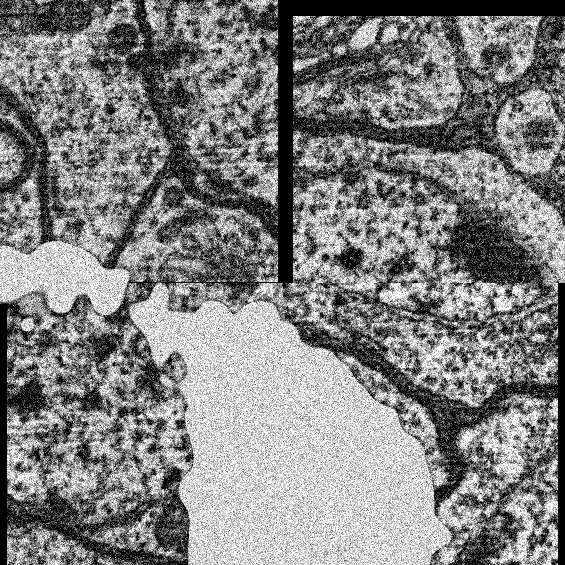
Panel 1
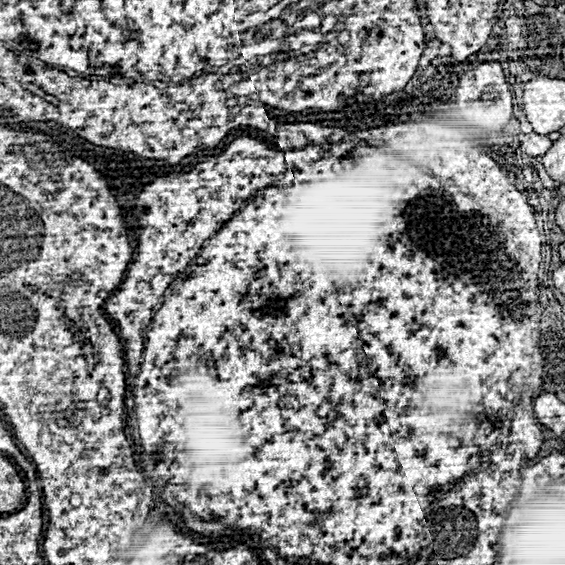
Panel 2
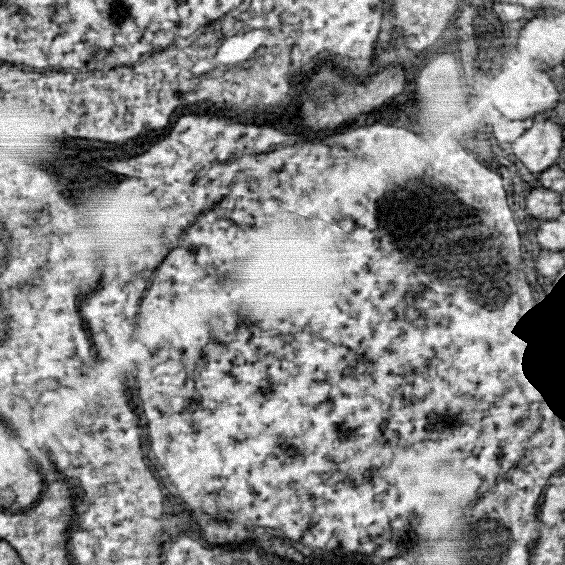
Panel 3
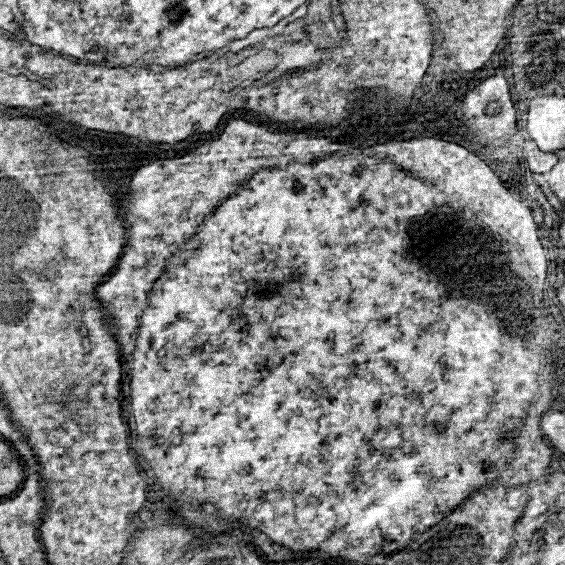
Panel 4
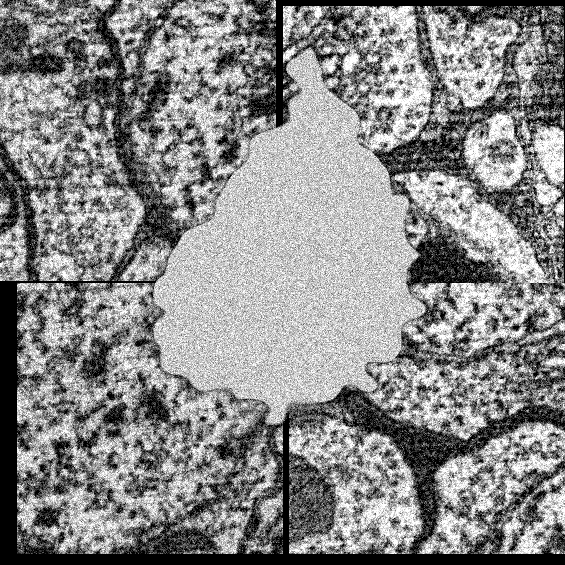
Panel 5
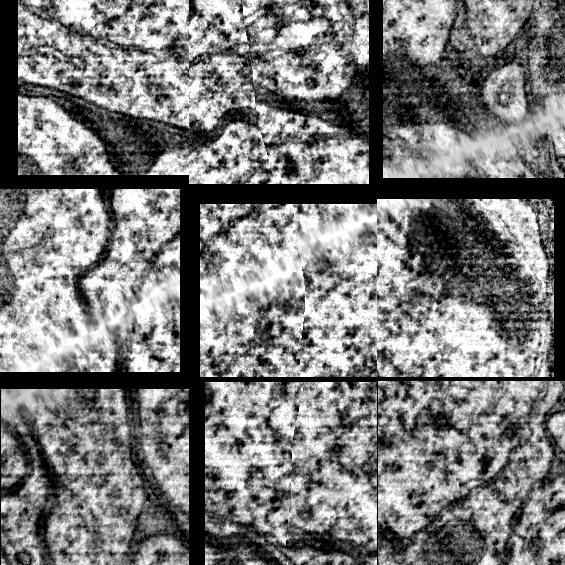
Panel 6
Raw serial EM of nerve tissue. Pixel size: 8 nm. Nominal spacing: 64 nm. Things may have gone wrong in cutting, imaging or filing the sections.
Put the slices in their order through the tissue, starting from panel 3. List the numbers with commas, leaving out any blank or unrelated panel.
3, 6, 4, 2, 5, 1

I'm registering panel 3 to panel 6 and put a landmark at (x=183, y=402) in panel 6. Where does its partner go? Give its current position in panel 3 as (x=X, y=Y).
(x=187, y=398)

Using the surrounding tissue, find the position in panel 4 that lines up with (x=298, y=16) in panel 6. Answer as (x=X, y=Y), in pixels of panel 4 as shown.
(x=294, y=36)

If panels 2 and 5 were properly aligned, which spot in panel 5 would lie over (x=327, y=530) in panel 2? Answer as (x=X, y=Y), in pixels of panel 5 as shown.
(x=58, y=526)

